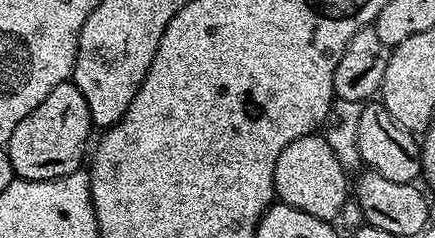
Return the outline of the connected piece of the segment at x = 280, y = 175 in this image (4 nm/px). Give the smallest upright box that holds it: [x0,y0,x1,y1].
[274,135,348,222]

